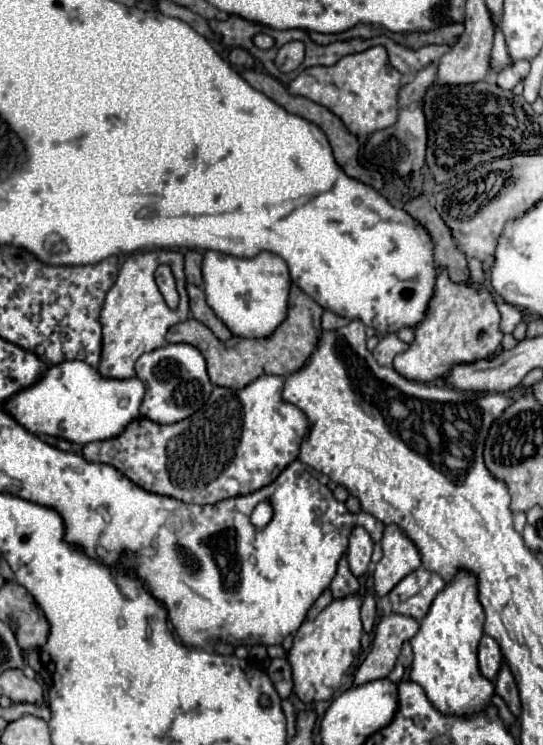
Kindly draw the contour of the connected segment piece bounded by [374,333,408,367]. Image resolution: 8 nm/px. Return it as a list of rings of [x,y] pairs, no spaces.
[[[390,333],[390,335],[382,337],[380,343],[376,345],[374,357],[376,357],[376,361],[378,361],[380,365],[388,365],[388,367],[390,367],[392,361],[394,361],[394,357],[396,357],[398,353],[404,353],[404,349],[408,349],[408,345],[406,345],[404,341],[400,341],[396,333]]]

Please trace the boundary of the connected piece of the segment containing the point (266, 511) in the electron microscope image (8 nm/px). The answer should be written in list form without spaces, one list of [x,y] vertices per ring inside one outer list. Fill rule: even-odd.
[[[264,499],[264,501],[262,501],[262,503],[258,503],[258,505],[256,505],[256,509],[252,511],[252,525],[254,525],[254,527],[258,527],[258,529],[262,529],[264,525],[268,525],[268,523],[270,523],[272,513],[274,513],[272,503],[270,503],[268,499]]]

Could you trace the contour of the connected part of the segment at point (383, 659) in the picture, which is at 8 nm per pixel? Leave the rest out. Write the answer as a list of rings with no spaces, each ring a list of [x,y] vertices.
[[[390,613],[390,615],[380,617],[374,631],[372,651],[358,667],[354,683],[362,685],[368,681],[388,677],[388,673],[392,671],[396,663],[402,643],[412,639],[416,635],[416,629],[420,629],[420,623],[408,615]]]

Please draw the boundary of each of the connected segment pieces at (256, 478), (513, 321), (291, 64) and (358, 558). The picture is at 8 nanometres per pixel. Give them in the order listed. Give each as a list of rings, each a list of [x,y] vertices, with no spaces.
[[[262,375],[242,391],[214,387],[208,403],[196,415],[186,417],[184,421],[178,421],[172,425],[160,425],[150,419],[138,417],[130,421],[118,437],[86,443],[82,449],[82,455],[86,457],[86,461],[94,461],[94,463],[100,461],[116,467],[132,483],[136,483],[138,487],[150,493],[168,495],[184,503],[204,505],[204,503],[230,499],[236,495],[248,495],[272,483],[280,475],[276,471],[282,471],[288,463],[292,463],[298,457],[300,441],[308,433],[306,415],[294,405],[282,401],[280,397],[282,387],[284,387],[284,379],[276,375]]]
[[[498,301],[498,309],[500,309],[500,315],[502,315],[502,323],[500,323],[502,333],[512,333],[514,327],[522,319],[520,309],[514,307],[514,305],[510,305],[510,303],[506,303],[506,301]]]
[[[292,41],[285,44],[279,49],[275,58],[275,64],[283,69],[284,73],[289,73],[297,69],[303,62],[305,57],[305,46],[300,41]]]
[[[356,525],[350,533],[350,545],[348,545],[348,565],[350,571],[356,577],[362,577],[370,565],[370,557],[372,557],[372,539],[368,535],[368,531],[360,525]]]

